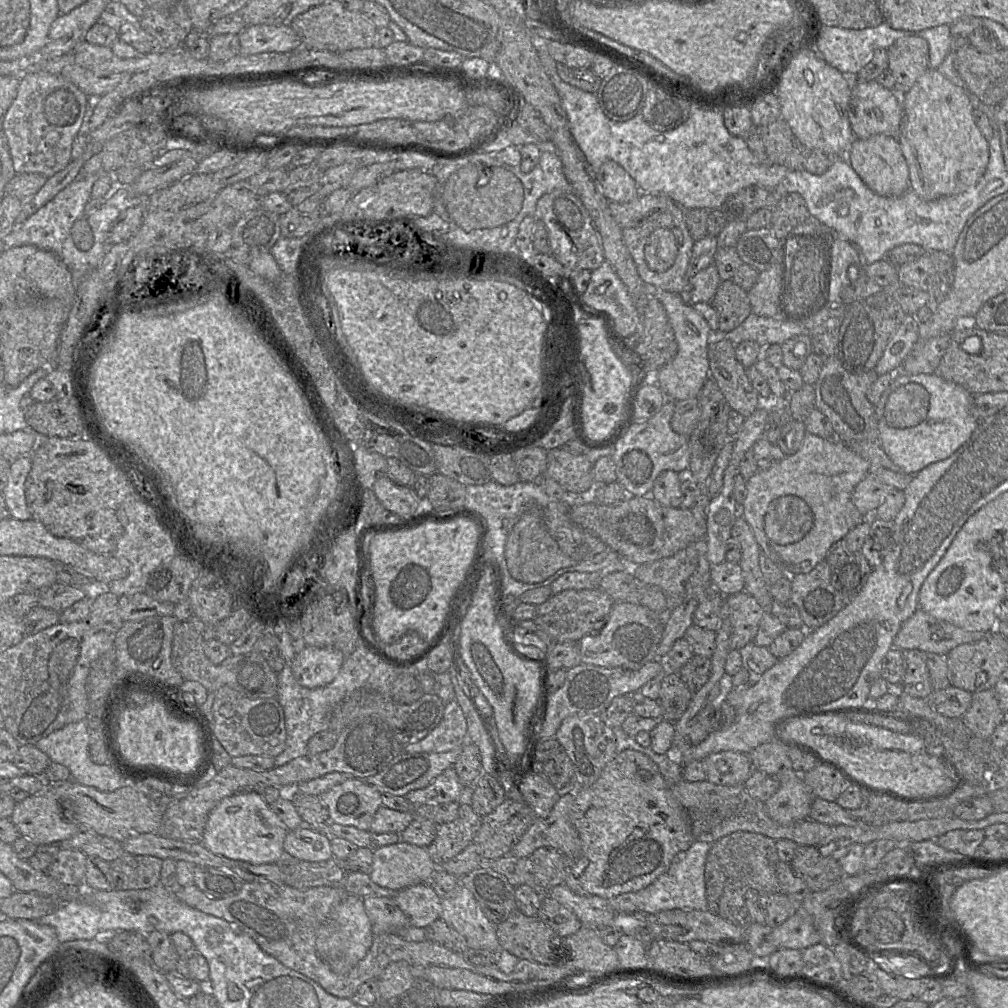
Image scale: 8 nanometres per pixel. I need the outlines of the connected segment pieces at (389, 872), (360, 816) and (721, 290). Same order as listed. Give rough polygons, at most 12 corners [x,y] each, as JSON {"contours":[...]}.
{"contours":[[[400,841],[373,849],[370,878],[399,891],[429,883],[427,848]],[[350,777],[319,796],[334,823],[369,831],[383,794]],[[721,281],[710,302],[719,331],[736,328],[752,312],[747,292]]]}

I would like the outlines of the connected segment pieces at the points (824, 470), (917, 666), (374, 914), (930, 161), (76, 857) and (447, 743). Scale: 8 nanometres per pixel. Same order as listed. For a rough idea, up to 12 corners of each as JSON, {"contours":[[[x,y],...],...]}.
{"contours":[[[806,433],[746,480],[740,514],[788,576],[867,520],[869,463]],[[902,651],[905,673],[897,688],[928,698],[933,690],[926,653]],[[362,898],[373,935],[410,926],[393,898]],[[929,68],[898,136],[925,201],[984,175],[967,90]],[[61,849],[46,873],[64,886],[83,887],[87,858]],[[454,699],[439,725],[407,753],[442,753],[467,741],[467,721]]]}

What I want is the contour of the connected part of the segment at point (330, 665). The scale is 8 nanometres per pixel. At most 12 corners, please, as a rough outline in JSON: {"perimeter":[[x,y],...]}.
{"perimeter":[[306,646],[291,668],[314,689],[330,684],[345,655],[334,647]]}

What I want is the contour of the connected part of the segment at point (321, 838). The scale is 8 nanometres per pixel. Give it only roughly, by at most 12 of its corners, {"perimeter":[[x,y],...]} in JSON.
{"perimeter":[[306,825],[284,852],[308,862],[333,858],[331,837]]}

